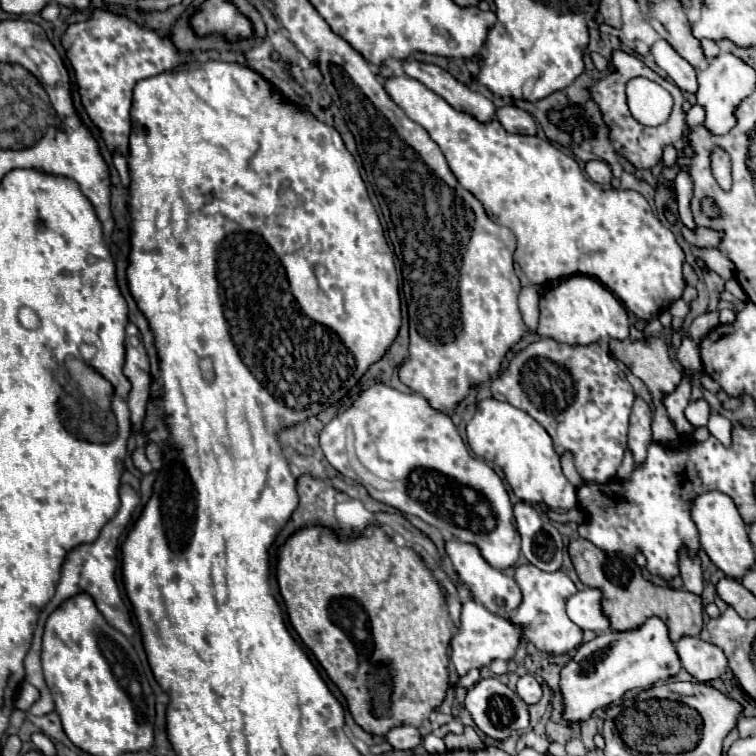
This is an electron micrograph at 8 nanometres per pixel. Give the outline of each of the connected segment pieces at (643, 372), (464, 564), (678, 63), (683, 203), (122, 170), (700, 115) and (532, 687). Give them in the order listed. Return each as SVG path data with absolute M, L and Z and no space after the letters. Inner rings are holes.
M650 337L650 339L644 339L644 341L630 341L630 343L624 343L624 341L616 341L612 339L610 341L610 351L616 359L624 361L624 365L636 375L640 377L650 395L652 395L652 403L654 403L654 411L662 411L664 405L662 405L662 399L664 395L672 393L676 389L676 385L682 381L682 373L680 373L680 367L670 359L668 355L668 345L664 343L664 339L660 337Z
M448 539L444 543L444 549L458 573L458 577L462 579L462 583L470 589L472 597L482 603L490 613L500 613L500 615L510 615L514 609L518 609L520 601L522 601L522 593L518 593L518 585L514 579L506 577L502 571L494 569L480 553L480 549L472 543L464 543L460 539Z
M664 39L656 41L652 47L652 57L682 91L696 93L698 83L696 83L694 67L686 59L682 59L670 43L666 43Z
M680 167L678 175L676 175L676 201L678 201L678 215L680 221L688 227L688 229L696 229L696 223L692 219L692 211L690 211L690 199L692 199L692 177L688 167Z
M114 152L112 161L121 178L123 187L127 191L130 186L130 171L127 158L121 153Z
M692 107L688 113L686 113L686 127L692 129L696 125L700 125L704 121L704 109L702 107Z
M524 675L518 679L518 687L516 687L518 697L526 703L526 705L534 705L540 701L542 697L542 687L540 683L532 677L532 675Z

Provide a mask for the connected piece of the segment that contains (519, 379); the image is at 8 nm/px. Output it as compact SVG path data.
M538 339L510 359L490 389L494 399L508 401L536 419L552 437L558 455L570 451L586 481L606 483L616 477L628 437L628 417L622 417L622 371L598 343L570 347L554 339Z

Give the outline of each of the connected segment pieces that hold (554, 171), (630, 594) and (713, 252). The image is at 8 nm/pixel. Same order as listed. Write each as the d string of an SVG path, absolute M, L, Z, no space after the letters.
M406 75L390 77L384 81L384 87L406 115L428 131L432 141L436 141L442 149L450 171L456 175L460 185L484 205L488 217L494 223L512 229L516 235L514 263L520 265L530 283L544 285L574 273L594 275L626 305L628 311L644 321L650 321L660 311L666 311L676 299L682 297L686 285L682 279L684 251L676 243L672 231L658 221L640 193L604 189L598 183L592 183L582 175L580 165L550 141L528 135L512 135L504 131L496 119L492 123L478 123L474 117L452 109L440 95L426 89L426 85L416 79Z
M576 539L568 545L570 559L578 573L578 579L586 587L594 587L602 591L602 613L610 619L612 631L630 631L638 629L648 617L660 617L668 631L672 633L672 641L680 637L692 635L698 637L702 631L702 613L704 605L698 595L688 593L684 589L670 587L654 587L652 583L642 579L642 571L636 567L632 557L622 553L604 553L596 545L586 539Z
M692 247L692 253L694 253L694 257L700 257L702 261L706 261L708 269L714 271L716 275L720 275L724 281L734 279L734 263L728 257L724 257L718 249Z

